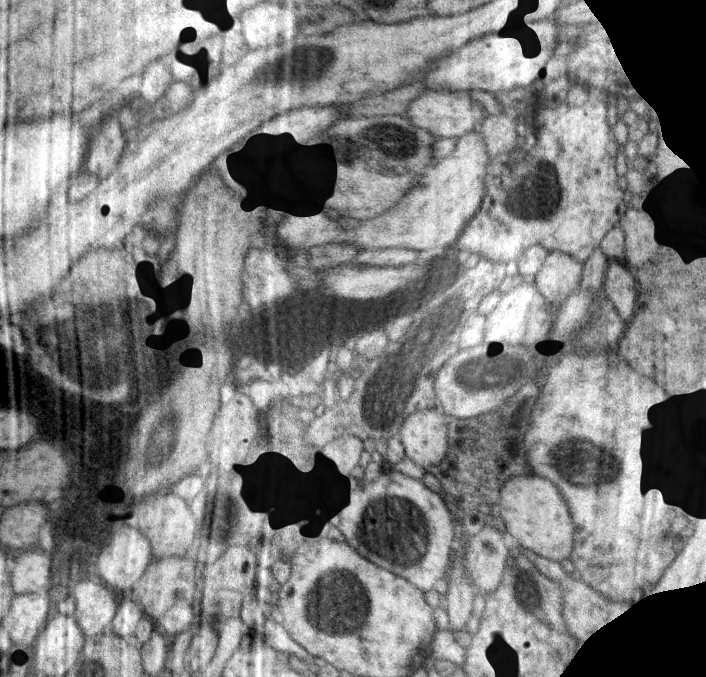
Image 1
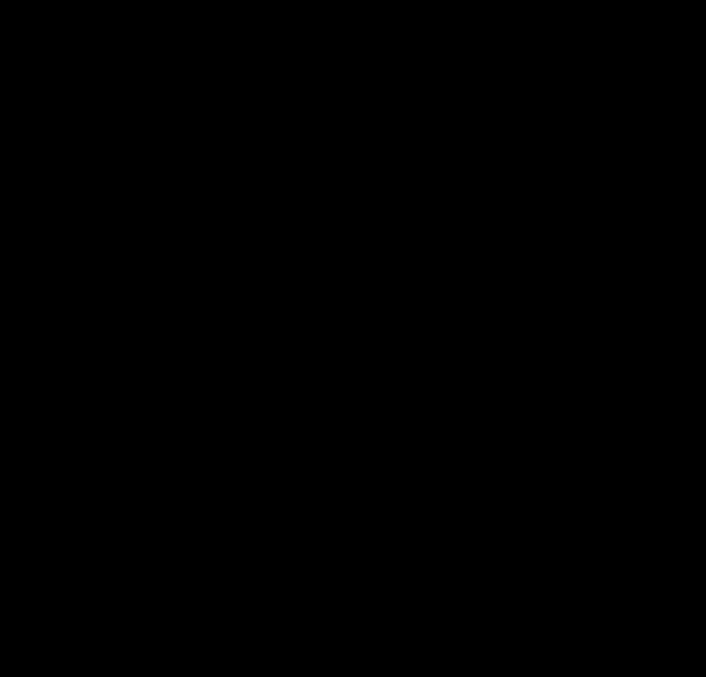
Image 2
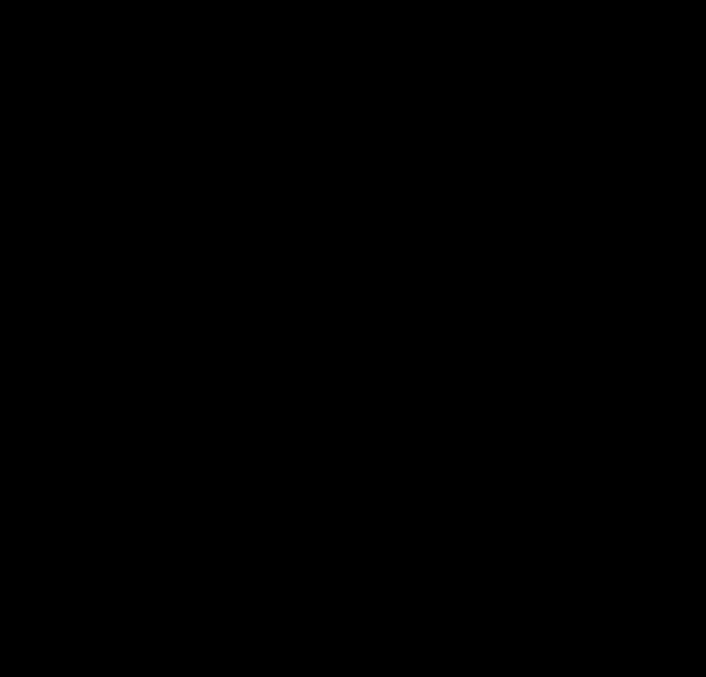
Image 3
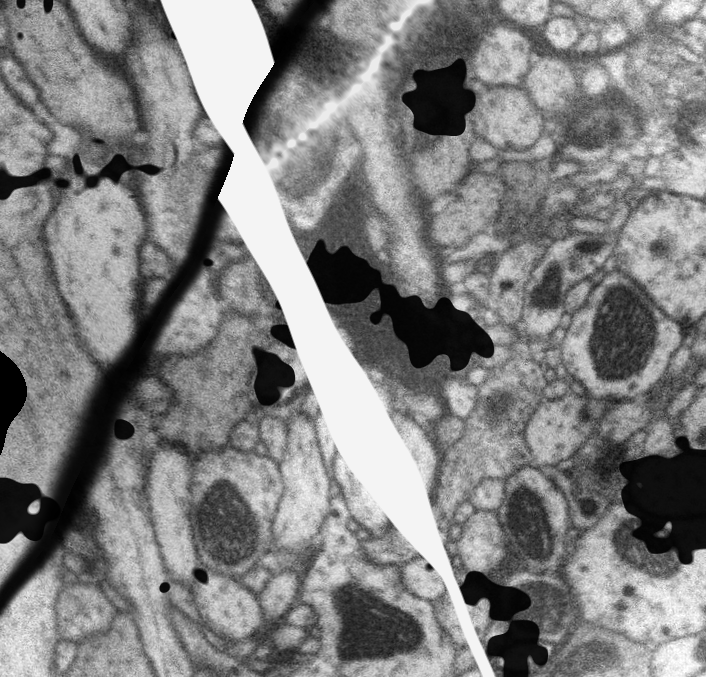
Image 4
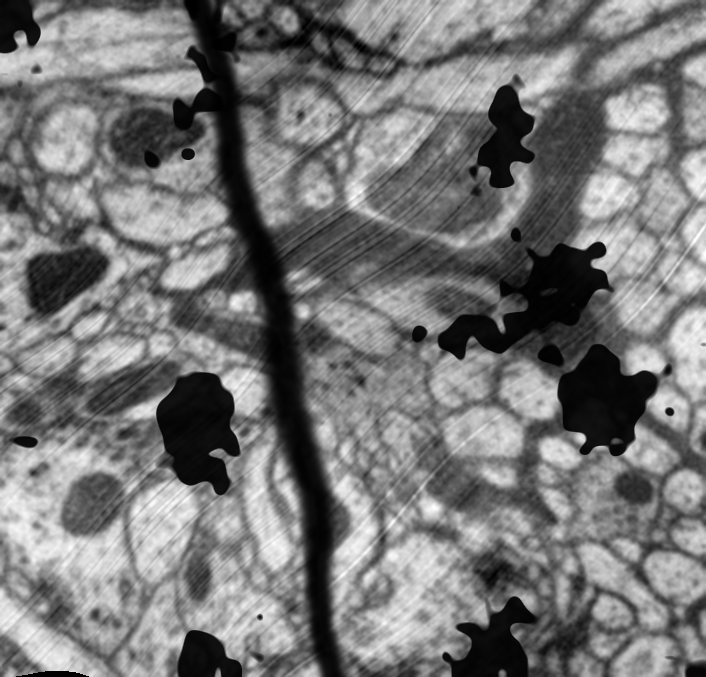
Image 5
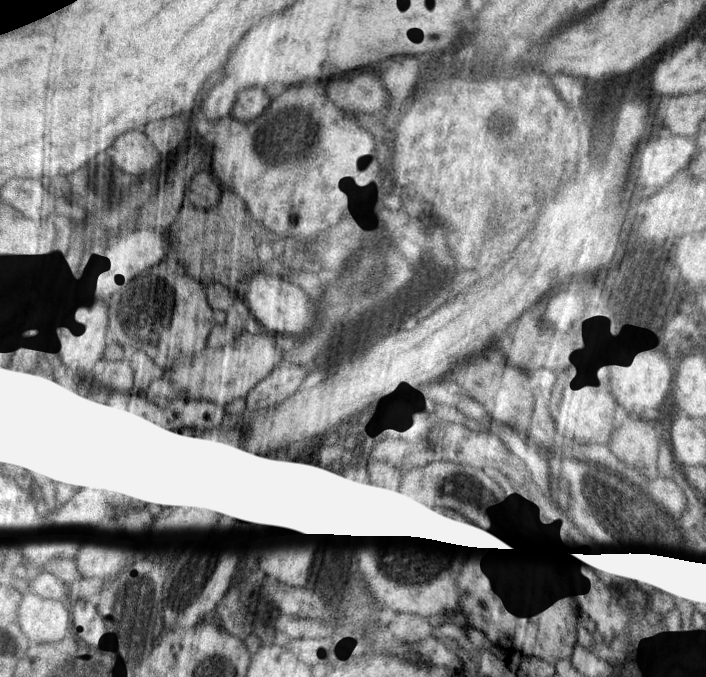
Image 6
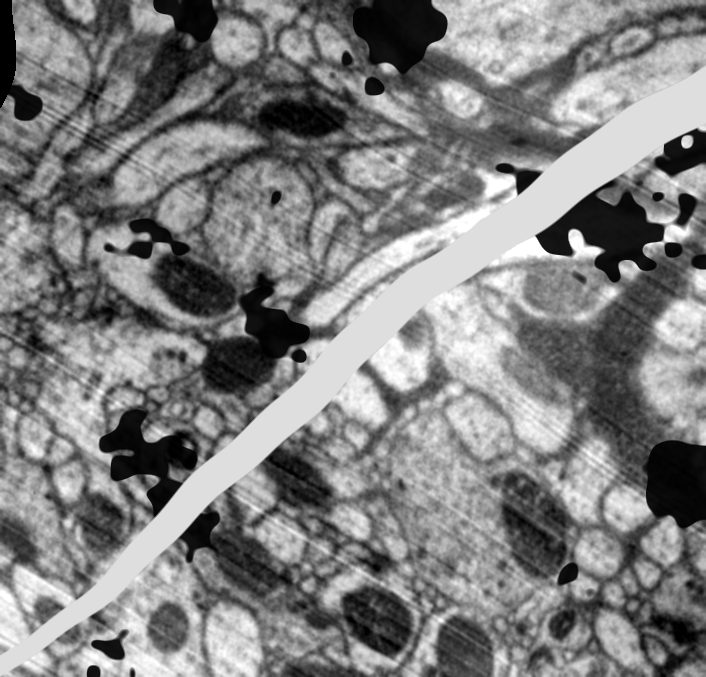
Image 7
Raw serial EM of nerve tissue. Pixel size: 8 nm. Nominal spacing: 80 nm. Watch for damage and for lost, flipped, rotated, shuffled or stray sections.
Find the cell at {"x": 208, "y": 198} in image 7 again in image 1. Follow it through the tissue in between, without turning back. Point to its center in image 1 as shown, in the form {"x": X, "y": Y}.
{"x": 450, "y": 115}

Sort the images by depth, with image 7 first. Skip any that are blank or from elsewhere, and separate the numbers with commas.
7, 1, 5, 4, 6

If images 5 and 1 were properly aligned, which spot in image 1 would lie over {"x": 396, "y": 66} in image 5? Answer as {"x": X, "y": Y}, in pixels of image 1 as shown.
{"x": 61, "y": 208}

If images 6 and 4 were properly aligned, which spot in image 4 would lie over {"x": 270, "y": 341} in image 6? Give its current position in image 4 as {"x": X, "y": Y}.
{"x": 295, "y": 403}

